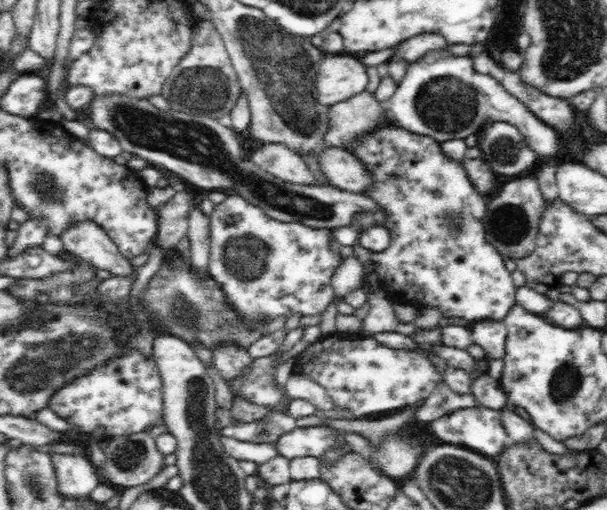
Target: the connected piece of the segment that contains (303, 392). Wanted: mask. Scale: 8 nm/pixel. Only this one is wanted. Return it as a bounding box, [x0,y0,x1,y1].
[285,370,336,413]

